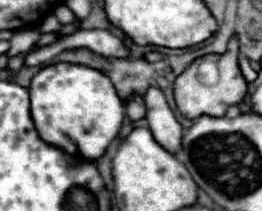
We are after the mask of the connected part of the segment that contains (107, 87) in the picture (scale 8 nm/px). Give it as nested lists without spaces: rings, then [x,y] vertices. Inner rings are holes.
[[[55,63],[43,67],[29,85],[31,97],[31,119],[39,137],[55,145],[69,155],[79,155],[83,159],[97,161],[105,155],[109,143],[117,137],[121,123],[125,119],[125,103],[117,95],[111,79],[97,69]]]

